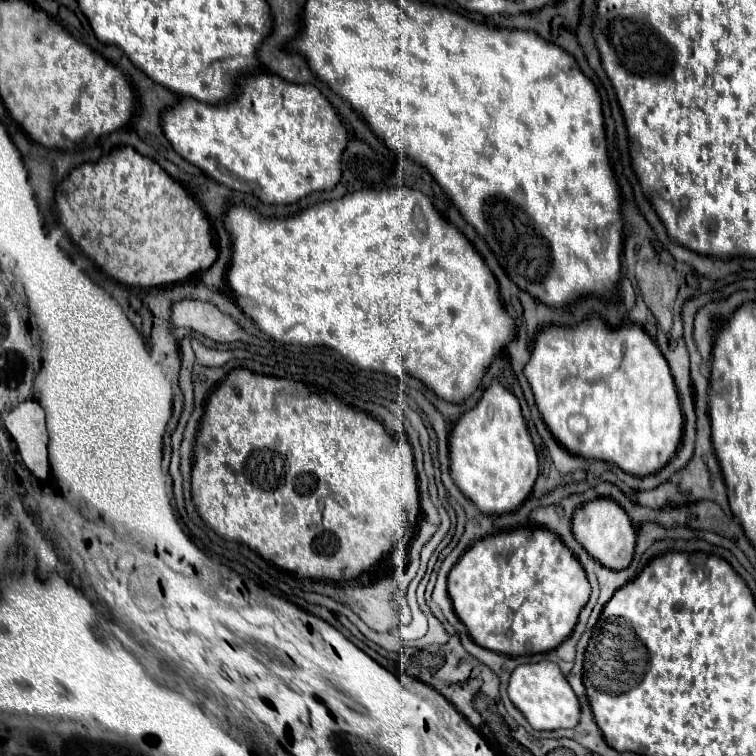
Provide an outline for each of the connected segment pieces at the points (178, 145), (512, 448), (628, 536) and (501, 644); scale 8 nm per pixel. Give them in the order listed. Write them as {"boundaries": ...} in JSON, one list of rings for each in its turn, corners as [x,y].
{"boundaries":[[[[256,73],[256,75],[248,75],[248,77],[242,77],[240,79],[240,97],[236,97],[234,101],[228,101],[228,103],[220,103],[220,105],[206,105],[206,103],[200,103],[200,101],[194,101],[194,99],[180,99],[176,107],[168,109],[164,113],[164,121],[162,121],[162,127],[164,127],[164,135],[168,137],[168,141],[172,143],[174,151],[178,155],[182,155],[186,161],[190,161],[192,165],[200,167],[202,171],[206,171],[214,181],[234,189],[234,191],[242,191],[242,193],[250,193],[254,197],[258,197],[262,203],[268,203],[268,205],[288,205],[288,203],[294,203],[310,193],[316,193],[316,191],[328,191],[328,189],[334,189],[334,185],[340,181],[342,177],[342,169],[340,169],[340,159],[342,159],[342,153],[346,149],[346,143],[348,143],[348,129],[342,121],[342,117],[336,113],[336,109],[330,105],[330,101],[312,85],[294,85],[294,83],[288,83],[286,79],[280,79],[276,77],[274,73]]],[[[498,381],[484,391],[478,405],[452,427],[450,475],[458,489],[486,515],[516,511],[532,493],[538,477],[538,455],[518,399]]],[[[596,499],[578,507],[572,519],[572,531],[576,541],[604,567],[622,571],[630,565],[636,547],[636,529],[632,527],[626,511],[614,499]]],[[[522,527],[474,543],[448,575],[448,595],[454,611],[466,625],[470,637],[480,645],[504,655],[536,655],[556,649],[570,637],[578,615],[590,597],[590,583],[576,555],[558,535],[542,527]]]]}

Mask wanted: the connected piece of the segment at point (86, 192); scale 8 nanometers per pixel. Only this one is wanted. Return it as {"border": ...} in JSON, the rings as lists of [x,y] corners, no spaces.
{"border":[[[128,145],[100,157],[96,163],[76,167],[58,185],[56,205],[60,219],[74,243],[80,245],[80,249],[90,255],[90,259],[98,263],[110,277],[130,287],[160,287],[184,281],[190,275],[208,269],[218,257],[208,219],[204,231],[206,213],[202,207],[154,159],[140,155]]]}

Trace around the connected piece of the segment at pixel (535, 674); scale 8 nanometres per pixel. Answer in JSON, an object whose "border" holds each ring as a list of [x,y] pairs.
{"border":[[[540,661],[540,663],[526,663],[518,665],[510,677],[508,685],[510,701],[524,713],[528,723],[536,731],[544,729],[572,729],[580,721],[580,703],[574,695],[570,683],[562,675],[560,667],[552,661]]]}

